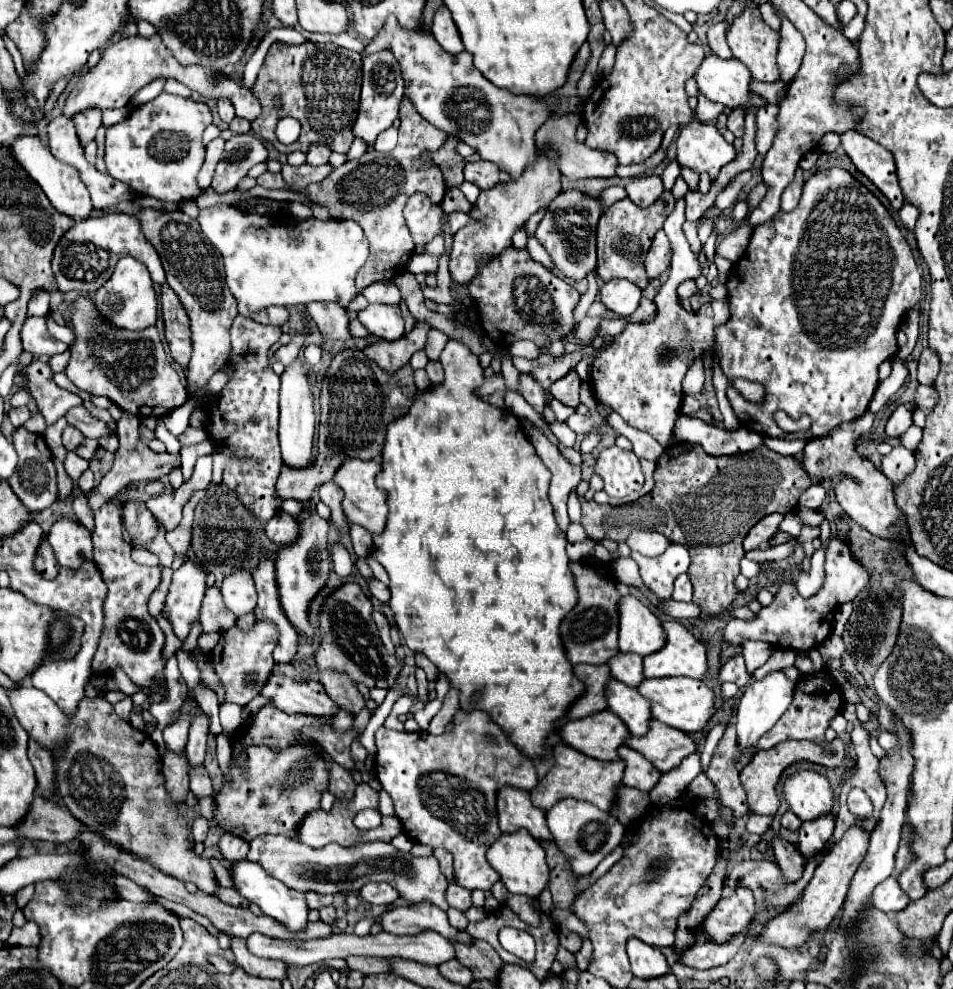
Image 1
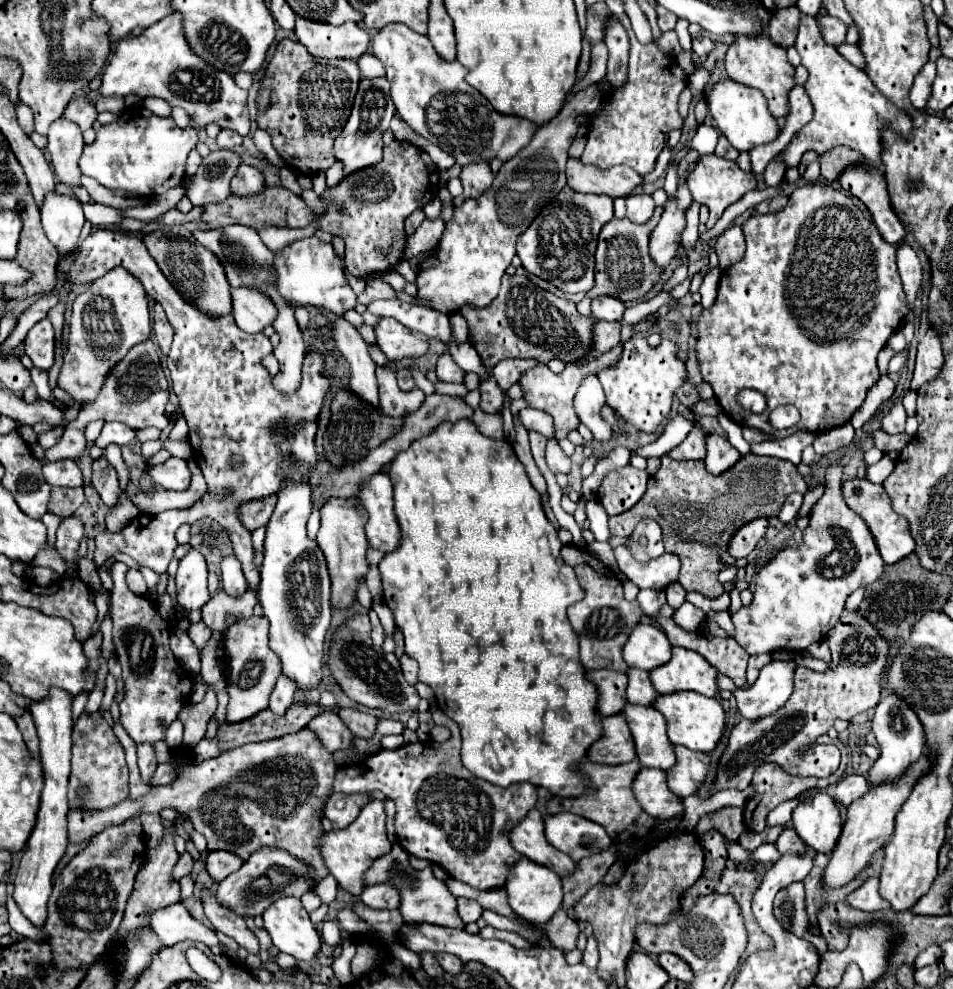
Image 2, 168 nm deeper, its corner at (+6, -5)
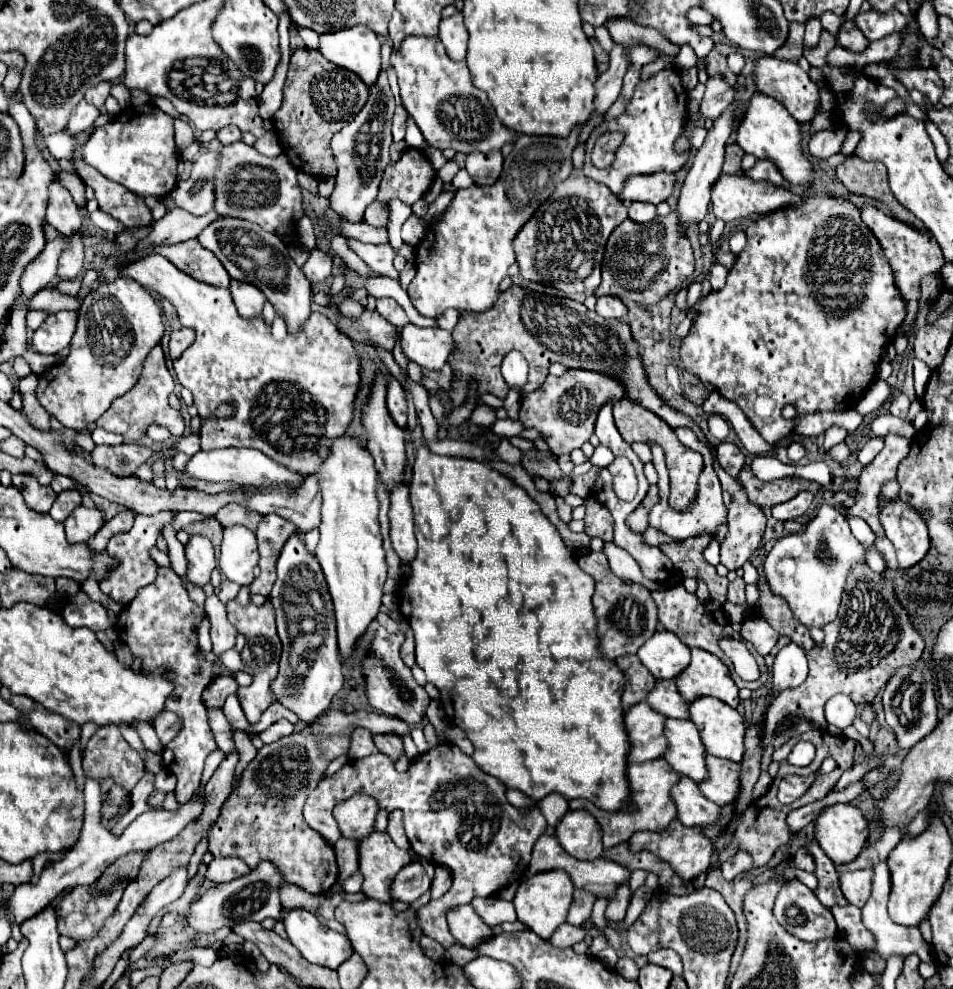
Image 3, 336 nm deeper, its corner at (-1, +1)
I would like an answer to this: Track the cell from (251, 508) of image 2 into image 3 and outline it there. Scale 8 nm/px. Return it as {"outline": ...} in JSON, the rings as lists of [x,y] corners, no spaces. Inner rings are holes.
{"outline":[[[227,504],[227,506],[223,506],[217,514],[215,514],[215,518],[223,524],[223,526],[247,526],[249,530],[257,530],[257,526],[259,526],[259,522],[263,520],[263,516],[261,514],[248,510],[245,506],[241,506],[241,504]]]}

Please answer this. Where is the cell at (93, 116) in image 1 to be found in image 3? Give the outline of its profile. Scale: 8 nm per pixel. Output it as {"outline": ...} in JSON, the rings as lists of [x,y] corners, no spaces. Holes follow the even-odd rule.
{"outline":[[[101,82],[101,84],[97,84],[85,92],[85,100],[89,104],[93,104],[95,108],[103,108],[105,98],[109,96],[109,88],[111,88],[111,82]]]}

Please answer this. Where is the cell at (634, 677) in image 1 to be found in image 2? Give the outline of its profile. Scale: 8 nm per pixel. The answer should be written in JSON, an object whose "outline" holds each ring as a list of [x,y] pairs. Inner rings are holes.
{"outline":[[[630,668],[628,678],[628,702],[638,706],[654,706],[658,692],[650,684],[650,674],[638,668]]]}

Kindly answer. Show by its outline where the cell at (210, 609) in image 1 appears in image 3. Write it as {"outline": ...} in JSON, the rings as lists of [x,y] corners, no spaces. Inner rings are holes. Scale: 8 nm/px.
{"outline":[[[267,514],[257,528],[257,542],[259,542],[259,568],[261,574],[253,580],[249,586],[251,594],[263,594],[269,596],[269,590],[273,588],[275,582],[275,562],[277,554],[281,552],[281,546],[285,544],[285,538],[293,534],[297,526],[293,526],[289,520],[277,516],[277,514]]]}

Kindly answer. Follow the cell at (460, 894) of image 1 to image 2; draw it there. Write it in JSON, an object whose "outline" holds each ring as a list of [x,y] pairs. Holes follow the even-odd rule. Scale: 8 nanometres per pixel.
{"outline":[[[458,898],[458,914],[460,918],[470,924],[470,922],[476,922],[480,916],[482,916],[484,908],[476,902],[476,900],[468,900],[468,898]]]}

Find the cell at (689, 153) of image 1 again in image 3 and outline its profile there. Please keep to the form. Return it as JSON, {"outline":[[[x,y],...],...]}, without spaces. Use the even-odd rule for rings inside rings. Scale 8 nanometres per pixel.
{"outline":[[[745,172],[739,174],[721,174],[719,180],[711,186],[711,204],[713,204],[713,214],[725,222],[729,220],[739,220],[739,218],[747,218],[751,214],[761,214],[761,212],[771,212],[771,210],[779,210],[779,208],[787,208],[787,206],[797,206],[801,204],[803,198],[791,194],[789,190],[775,186],[771,182],[755,182],[751,180]]]}

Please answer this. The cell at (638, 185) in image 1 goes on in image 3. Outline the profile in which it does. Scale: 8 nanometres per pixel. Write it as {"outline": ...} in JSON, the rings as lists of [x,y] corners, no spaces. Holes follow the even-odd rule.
{"outline":[[[633,202],[629,206],[629,218],[635,222],[651,222],[655,216],[655,204],[651,202]]]}

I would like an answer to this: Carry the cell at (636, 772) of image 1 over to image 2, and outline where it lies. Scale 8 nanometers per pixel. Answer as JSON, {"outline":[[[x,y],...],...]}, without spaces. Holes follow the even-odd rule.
{"outline":[[[642,768],[634,778],[634,796],[650,816],[660,818],[662,822],[684,816],[684,804],[668,788],[664,770]]]}

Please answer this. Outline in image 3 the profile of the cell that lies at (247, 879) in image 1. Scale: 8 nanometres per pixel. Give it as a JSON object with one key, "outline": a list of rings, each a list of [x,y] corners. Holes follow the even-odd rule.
{"outline":[[[289,910],[283,918],[283,924],[289,942],[301,952],[307,962],[339,968],[339,964],[353,954],[351,942],[343,934],[323,926],[307,910]]]}

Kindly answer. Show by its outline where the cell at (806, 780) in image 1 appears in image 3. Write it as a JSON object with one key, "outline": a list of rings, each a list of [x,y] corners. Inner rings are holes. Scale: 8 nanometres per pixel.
{"outline":[[[853,804],[825,806],[813,826],[817,844],[835,864],[851,862],[869,838],[869,822]]]}

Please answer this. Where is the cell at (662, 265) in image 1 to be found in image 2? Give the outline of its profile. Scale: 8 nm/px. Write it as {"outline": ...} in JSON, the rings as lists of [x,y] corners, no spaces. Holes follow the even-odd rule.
{"outline":[[[682,176],[674,198],[670,198],[664,206],[662,218],[650,236],[650,256],[658,266],[668,266],[676,256],[678,240],[686,228],[686,210],[692,204],[690,190],[686,188],[686,178]]]}

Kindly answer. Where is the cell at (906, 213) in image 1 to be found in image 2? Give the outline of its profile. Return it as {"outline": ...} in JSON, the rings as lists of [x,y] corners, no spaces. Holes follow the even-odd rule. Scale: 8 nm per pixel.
{"outline":[[[908,244],[898,246],[898,270],[900,270],[902,286],[908,296],[908,310],[914,312],[916,298],[922,288],[922,264],[920,264],[916,252]]]}

